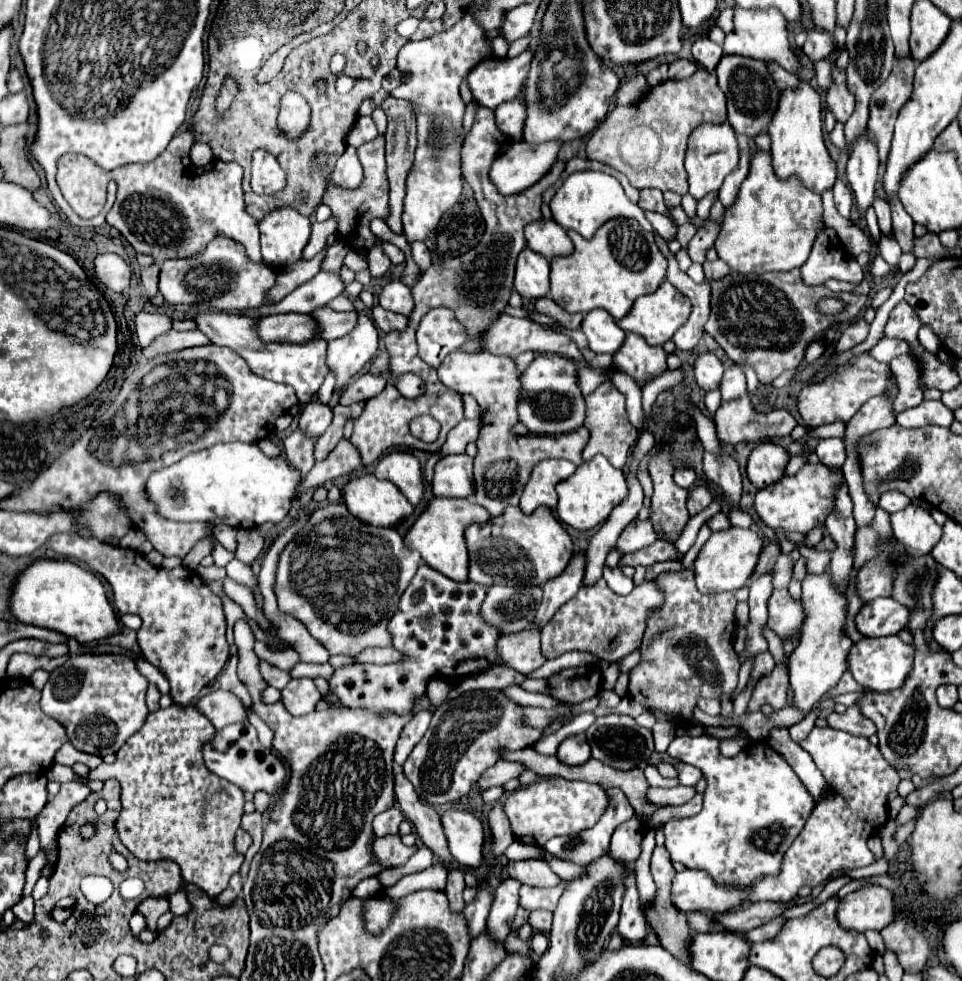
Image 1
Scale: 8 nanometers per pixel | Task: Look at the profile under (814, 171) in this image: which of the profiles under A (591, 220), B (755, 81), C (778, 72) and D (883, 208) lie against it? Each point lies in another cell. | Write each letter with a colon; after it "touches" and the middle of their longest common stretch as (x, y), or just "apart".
A: apart
B: touches (774, 110)
C: touches (790, 87)
D: apart

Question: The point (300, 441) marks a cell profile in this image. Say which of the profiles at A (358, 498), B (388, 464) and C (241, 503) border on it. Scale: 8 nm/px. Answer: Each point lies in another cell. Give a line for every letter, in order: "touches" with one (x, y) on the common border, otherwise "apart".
A: apart
B: apart
C: touches (293, 467)

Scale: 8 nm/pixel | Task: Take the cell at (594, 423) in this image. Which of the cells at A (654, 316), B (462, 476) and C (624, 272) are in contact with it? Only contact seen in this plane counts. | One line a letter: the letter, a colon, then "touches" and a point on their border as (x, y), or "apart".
A: apart
B: apart
C: apart

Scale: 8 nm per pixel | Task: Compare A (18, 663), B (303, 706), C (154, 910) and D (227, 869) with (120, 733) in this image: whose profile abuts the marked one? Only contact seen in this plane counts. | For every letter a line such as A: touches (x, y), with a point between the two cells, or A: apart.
A: touches (61, 665)
B: apart
C: apart
D: touches (133, 733)

